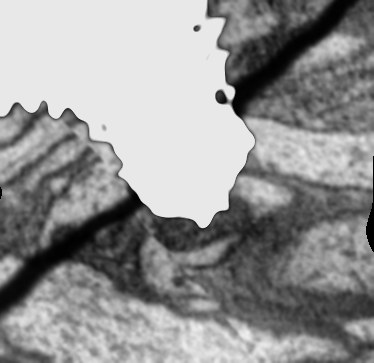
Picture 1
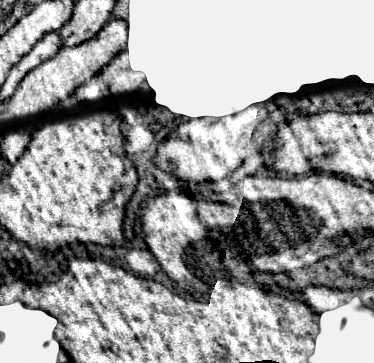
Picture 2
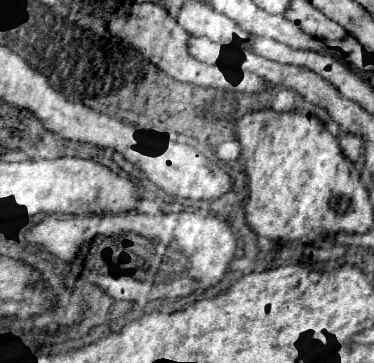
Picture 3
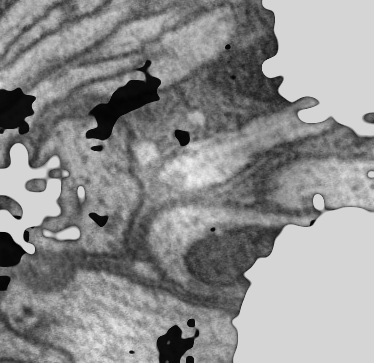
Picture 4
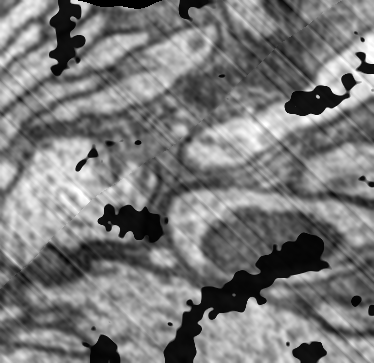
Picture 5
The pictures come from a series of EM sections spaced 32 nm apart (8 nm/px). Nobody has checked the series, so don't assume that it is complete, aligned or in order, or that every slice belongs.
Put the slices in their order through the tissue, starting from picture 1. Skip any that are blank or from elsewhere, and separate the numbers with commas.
1, 3, 4, 2, 5

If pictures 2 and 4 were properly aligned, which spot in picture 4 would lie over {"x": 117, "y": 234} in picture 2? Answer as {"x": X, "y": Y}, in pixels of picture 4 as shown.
{"x": 123, "y": 247}

